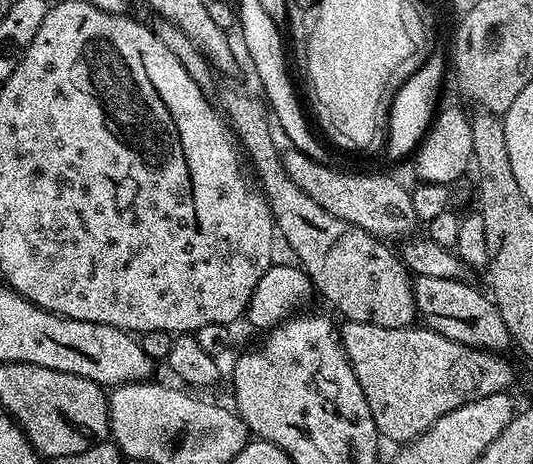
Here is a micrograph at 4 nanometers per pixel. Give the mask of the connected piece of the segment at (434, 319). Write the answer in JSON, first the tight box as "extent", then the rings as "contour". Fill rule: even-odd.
{"extent":[413,277,513,352],"contour":[[[417,277],[413,281],[418,318],[427,329],[438,332],[458,344],[479,350],[504,352],[513,345],[506,320],[502,320],[498,305],[485,292],[466,284],[467,281],[446,277]]]}

